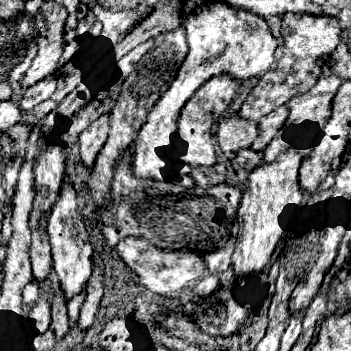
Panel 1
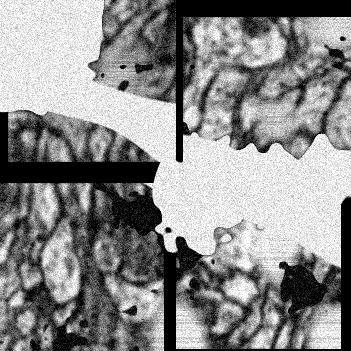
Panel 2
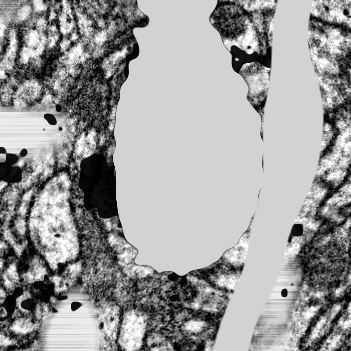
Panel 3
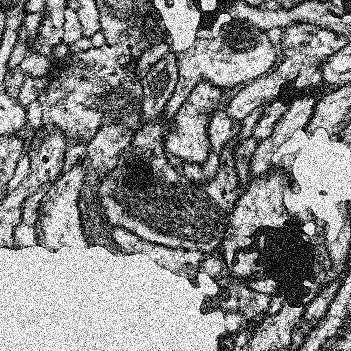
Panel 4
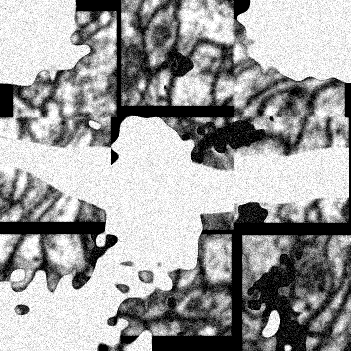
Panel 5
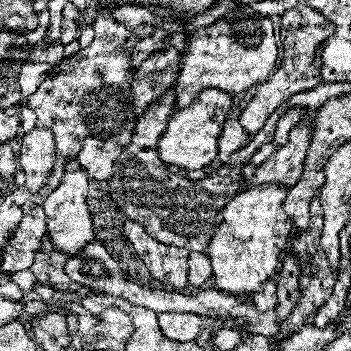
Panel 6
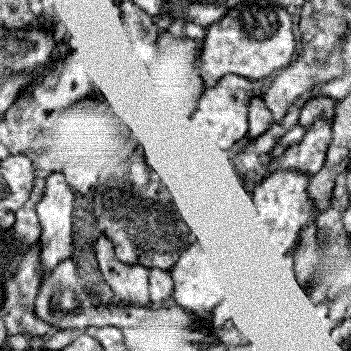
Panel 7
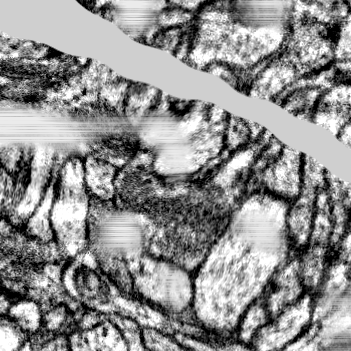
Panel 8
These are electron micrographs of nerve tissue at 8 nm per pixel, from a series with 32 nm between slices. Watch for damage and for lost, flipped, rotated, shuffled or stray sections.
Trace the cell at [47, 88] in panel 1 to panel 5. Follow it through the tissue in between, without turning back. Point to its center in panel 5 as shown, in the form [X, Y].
[45, 91]

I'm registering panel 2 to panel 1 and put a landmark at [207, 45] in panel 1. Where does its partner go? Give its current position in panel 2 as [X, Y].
[211, 43]

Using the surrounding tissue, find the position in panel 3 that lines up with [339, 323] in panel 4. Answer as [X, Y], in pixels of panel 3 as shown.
[347, 336]

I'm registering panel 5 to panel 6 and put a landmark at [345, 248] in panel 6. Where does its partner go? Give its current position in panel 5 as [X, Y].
[348, 261]

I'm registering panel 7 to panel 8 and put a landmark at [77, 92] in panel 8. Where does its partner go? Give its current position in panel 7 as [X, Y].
[61, 90]

